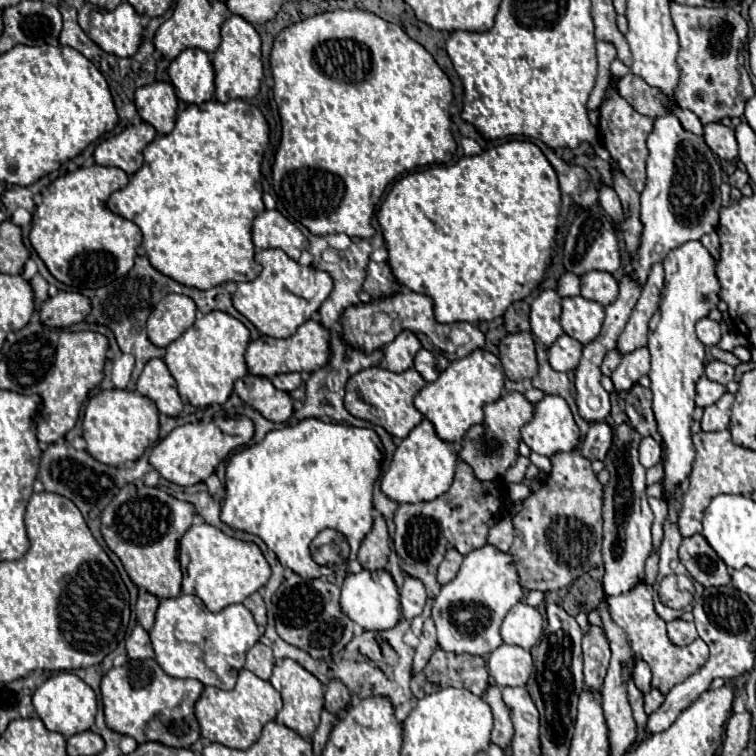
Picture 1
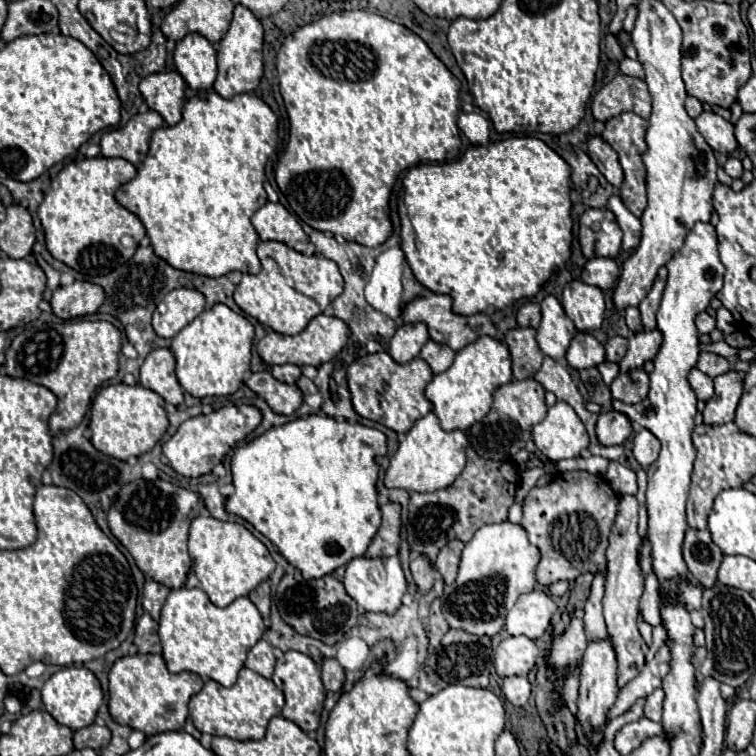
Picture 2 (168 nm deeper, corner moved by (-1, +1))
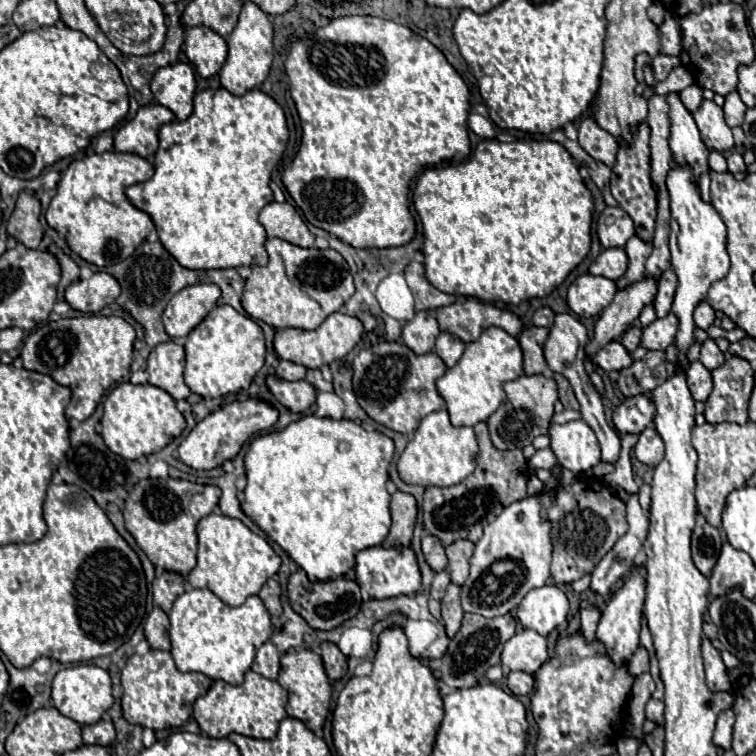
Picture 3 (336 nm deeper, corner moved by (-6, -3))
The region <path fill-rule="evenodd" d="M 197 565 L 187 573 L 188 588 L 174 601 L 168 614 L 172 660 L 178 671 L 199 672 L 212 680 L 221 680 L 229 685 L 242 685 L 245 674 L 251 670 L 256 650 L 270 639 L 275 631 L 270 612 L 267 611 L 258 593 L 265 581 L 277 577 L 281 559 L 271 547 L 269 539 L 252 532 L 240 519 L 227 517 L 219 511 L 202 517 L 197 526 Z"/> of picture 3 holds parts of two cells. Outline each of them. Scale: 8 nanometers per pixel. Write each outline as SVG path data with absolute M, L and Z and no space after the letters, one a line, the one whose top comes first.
M215 511L200 519L197 535L197 565L187 573L188 587L210 589L224 603L237 607L250 595L258 594L265 581L277 577L279 573L281 559L269 539L252 532L240 519Z
M188 587L185 593L179 595L174 601L168 618L170 618L168 634L171 642L169 651L178 671L203 673L212 680L225 681L234 686L242 685L246 672L251 670L256 650L266 643L275 631L275 627L272 628L270 623L270 621L274 622L272 616L258 594L250 595L242 605L232 607L224 603L210 589Z

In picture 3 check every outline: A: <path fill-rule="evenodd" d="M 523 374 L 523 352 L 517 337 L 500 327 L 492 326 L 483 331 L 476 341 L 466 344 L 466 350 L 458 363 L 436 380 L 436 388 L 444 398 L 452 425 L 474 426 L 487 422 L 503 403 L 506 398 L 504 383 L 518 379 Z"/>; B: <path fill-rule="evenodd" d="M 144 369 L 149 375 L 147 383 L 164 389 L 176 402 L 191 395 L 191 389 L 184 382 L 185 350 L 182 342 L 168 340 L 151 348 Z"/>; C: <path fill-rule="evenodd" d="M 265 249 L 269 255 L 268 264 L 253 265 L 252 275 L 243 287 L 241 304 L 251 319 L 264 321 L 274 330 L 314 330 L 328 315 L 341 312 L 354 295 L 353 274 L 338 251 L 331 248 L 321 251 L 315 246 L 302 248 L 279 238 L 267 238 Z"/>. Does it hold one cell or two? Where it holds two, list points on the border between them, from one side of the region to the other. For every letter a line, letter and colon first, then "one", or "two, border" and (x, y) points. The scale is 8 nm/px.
A: one
B: one
C: one

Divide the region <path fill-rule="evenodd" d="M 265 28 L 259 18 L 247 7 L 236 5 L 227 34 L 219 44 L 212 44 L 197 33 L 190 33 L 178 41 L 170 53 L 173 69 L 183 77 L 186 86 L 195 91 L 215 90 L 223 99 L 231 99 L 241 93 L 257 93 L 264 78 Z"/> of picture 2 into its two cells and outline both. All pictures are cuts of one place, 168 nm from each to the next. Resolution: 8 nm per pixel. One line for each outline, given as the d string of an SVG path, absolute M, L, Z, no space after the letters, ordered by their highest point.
M236 5L227 34L215 45L218 72L212 89L223 99L259 91L264 78L264 36L265 28L260 19L247 7Z
M190 33L178 41L170 53L173 69L183 77L186 86L195 91L208 91L213 88L218 66L216 46L197 33Z

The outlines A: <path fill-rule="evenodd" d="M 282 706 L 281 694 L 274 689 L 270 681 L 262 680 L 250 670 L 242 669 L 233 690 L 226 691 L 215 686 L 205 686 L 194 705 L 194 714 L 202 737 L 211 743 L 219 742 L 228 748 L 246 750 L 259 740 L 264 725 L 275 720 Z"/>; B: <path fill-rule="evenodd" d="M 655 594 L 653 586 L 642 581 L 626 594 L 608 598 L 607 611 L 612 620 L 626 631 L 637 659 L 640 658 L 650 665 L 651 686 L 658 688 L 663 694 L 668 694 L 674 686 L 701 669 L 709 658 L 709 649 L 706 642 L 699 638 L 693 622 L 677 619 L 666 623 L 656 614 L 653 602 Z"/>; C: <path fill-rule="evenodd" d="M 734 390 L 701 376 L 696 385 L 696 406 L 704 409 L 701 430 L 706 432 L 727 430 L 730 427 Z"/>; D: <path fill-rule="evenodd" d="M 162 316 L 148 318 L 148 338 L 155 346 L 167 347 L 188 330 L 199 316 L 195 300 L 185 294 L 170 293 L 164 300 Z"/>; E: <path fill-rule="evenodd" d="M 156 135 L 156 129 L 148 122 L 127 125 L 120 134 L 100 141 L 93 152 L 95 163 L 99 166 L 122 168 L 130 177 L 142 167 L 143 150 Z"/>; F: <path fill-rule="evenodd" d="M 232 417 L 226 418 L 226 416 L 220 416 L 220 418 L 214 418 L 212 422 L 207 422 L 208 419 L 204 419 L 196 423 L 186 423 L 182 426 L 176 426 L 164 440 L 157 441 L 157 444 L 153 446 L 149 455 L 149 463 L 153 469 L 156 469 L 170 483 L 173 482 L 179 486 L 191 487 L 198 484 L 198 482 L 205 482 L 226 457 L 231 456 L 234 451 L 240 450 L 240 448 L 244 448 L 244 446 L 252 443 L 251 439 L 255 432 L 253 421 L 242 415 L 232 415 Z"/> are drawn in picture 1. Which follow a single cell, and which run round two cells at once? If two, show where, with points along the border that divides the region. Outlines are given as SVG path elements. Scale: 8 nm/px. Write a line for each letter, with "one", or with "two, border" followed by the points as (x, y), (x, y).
A: one
B: two, border (667, 623), (667, 637), (675, 645), (687, 645), (698, 638)
C: two, border (728, 388), (712, 405), (703, 408)
D: one
E: one
F: one

